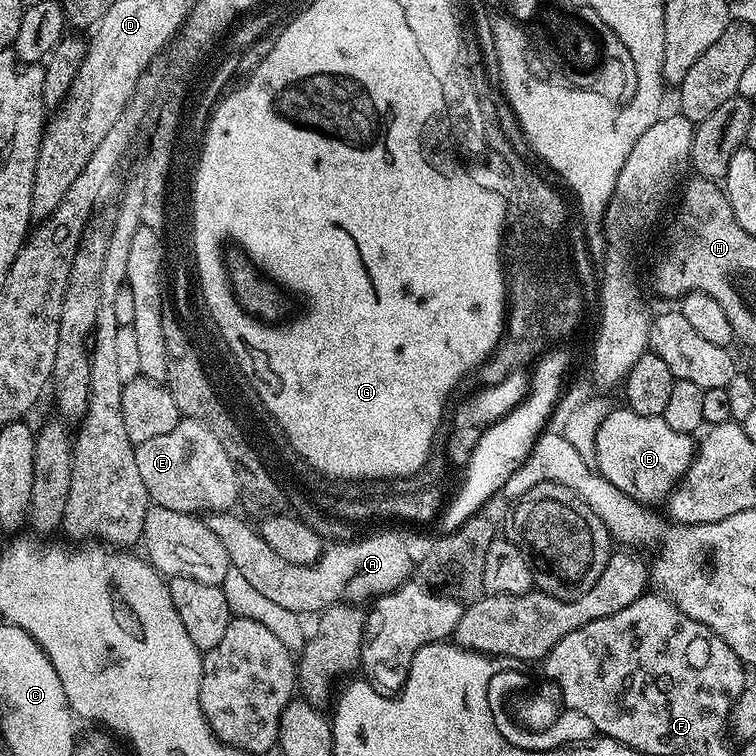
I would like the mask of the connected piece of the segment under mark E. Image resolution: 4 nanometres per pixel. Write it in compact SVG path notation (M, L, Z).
M180 419L174 430L136 445L136 461L148 499L157 508L193 514L230 512L236 508L232 502L232 496L236 496L232 464L220 452L216 436L198 424L186 424Z

